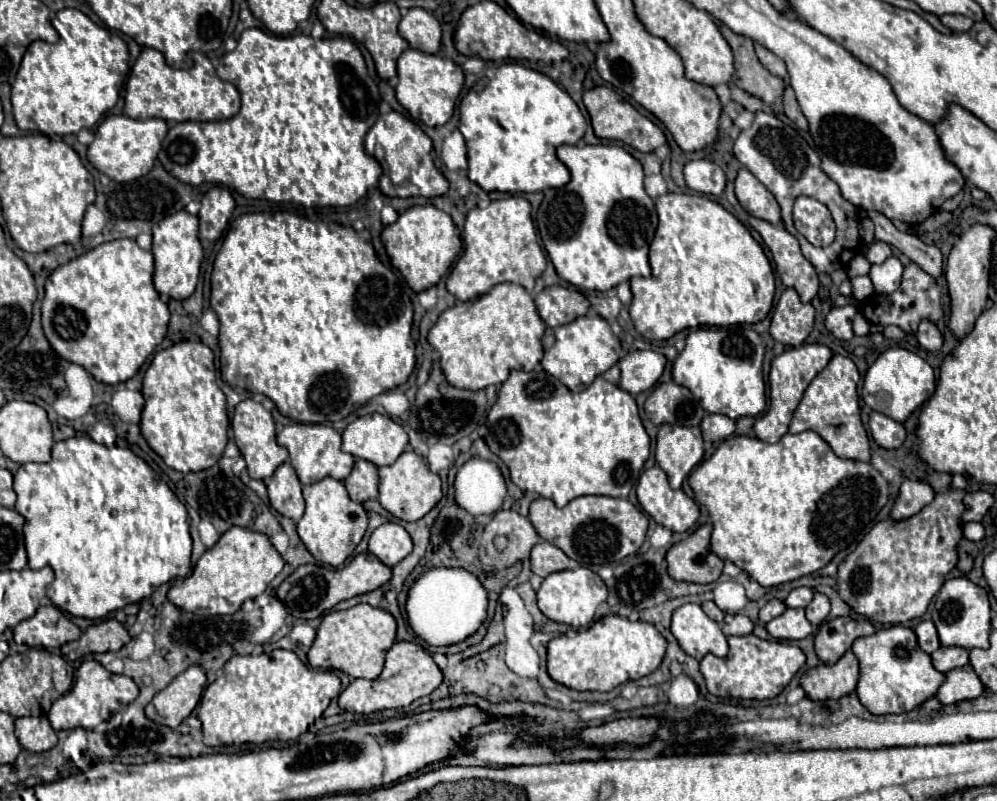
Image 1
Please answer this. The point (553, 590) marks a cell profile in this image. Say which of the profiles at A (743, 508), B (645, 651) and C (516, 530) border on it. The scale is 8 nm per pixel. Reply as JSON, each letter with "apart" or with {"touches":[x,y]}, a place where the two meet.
{"A":"apart","B":{"touches":[586,626]},"C":"apart"}

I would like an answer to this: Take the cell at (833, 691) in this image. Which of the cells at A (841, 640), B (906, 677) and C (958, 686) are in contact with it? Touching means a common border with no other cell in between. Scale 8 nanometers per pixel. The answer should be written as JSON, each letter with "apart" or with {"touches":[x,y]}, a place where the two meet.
{"A":{"touches":[834,662]},"B":{"touches":[858,668]},"C":"apart"}

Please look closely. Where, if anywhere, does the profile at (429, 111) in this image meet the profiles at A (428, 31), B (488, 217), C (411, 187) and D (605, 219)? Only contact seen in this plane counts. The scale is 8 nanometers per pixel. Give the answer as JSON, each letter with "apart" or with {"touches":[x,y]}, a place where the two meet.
{"A":{"touches":[423,51]},"B":"apart","C":{"touches":[410,118]},"D":"apart"}

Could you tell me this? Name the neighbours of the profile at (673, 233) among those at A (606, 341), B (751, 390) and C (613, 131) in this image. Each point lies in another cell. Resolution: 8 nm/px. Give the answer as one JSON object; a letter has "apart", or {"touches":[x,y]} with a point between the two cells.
{"A":"apart","B":{"touches":[732,324]},"C":"apart"}

